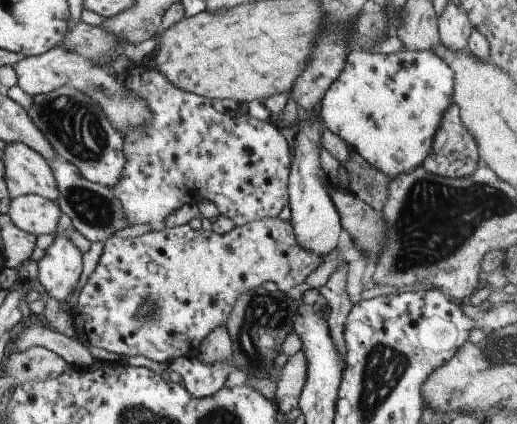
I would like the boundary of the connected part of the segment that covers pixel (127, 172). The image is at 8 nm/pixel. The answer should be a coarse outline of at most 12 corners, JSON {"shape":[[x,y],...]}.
{"shape":[[142,64],[112,187],[152,231],[212,201],[236,227],[289,201],[288,134]]}

